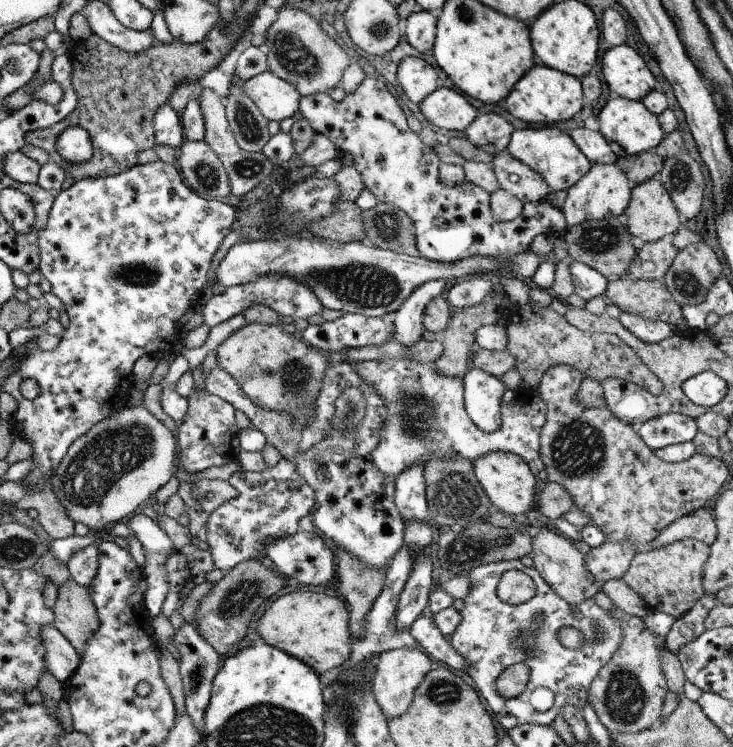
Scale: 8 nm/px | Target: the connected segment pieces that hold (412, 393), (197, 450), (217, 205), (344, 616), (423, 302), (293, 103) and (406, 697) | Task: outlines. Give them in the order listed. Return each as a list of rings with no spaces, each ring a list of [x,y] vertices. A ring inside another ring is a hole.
[[[386,358],[380,362],[368,360],[353,366],[356,374],[386,402],[384,426],[379,430],[380,444],[368,454],[372,464],[386,476],[397,478],[415,461],[425,464],[432,458],[446,460],[462,457],[472,463],[478,456],[498,451],[521,456],[537,477],[543,475],[540,434],[546,422],[547,408],[538,391],[524,386],[506,390],[501,400],[503,416],[500,428],[494,432],[484,432],[474,424],[465,408],[462,378],[438,374],[435,362]],[[385,412],[388,412],[388,416],[385,416]]]
[[[198,381],[187,400],[189,411],[175,431],[178,442],[176,464],[182,464],[188,472],[196,473],[211,466],[226,466],[235,459],[238,460],[242,447],[238,442],[238,426],[234,420],[233,404],[210,394]]]
[[[160,160],[151,162],[150,164],[136,165],[132,168],[114,176],[99,176],[79,180],[67,190],[61,190],[54,199],[52,210],[50,210],[50,218],[46,222],[46,228],[42,232],[38,232],[38,246],[40,246],[40,266],[39,271],[43,274],[44,279],[51,284],[52,293],[54,293],[65,304],[70,324],[65,327],[65,331],[61,336],[59,344],[52,351],[43,351],[37,346],[32,348],[30,354],[24,354],[24,358],[20,360],[20,368],[10,374],[4,382],[2,382],[2,390],[12,395],[16,400],[16,412],[13,418],[13,427],[18,436],[28,441],[32,446],[31,460],[33,465],[31,471],[21,481],[28,486],[28,492],[34,492],[36,482],[40,482],[42,478],[50,480],[54,476],[54,472],[58,470],[58,466],[65,458],[66,452],[74,443],[74,440],[84,436],[90,428],[97,426],[102,420],[108,418],[122,410],[124,406],[130,405],[132,398],[132,390],[135,389],[134,373],[132,372],[134,364],[138,358],[142,356],[166,356],[169,354],[180,355],[181,350],[185,346],[183,328],[178,328],[176,322],[182,320],[182,316],[188,312],[188,308],[192,304],[201,306],[203,299],[200,296],[202,286],[208,280],[208,268],[212,268],[212,258],[218,252],[224,234],[230,232],[234,222],[234,207],[228,206],[228,203],[218,202],[218,199],[206,199],[201,197],[197,192],[192,192],[190,188],[184,186],[182,176],[178,174],[178,170],[170,164],[166,164]],[[26,379],[36,380],[40,387],[40,393],[33,400],[26,399],[20,393],[20,384]]]
[[[292,587],[266,609],[256,628],[260,640],[309,664],[314,672],[322,675],[339,670],[350,656],[352,636],[348,620],[348,606],[338,594],[300,591]]]
[[[428,280],[426,284],[418,286],[394,312],[395,339],[400,344],[412,346],[423,339],[427,330],[423,324],[424,309],[434,296],[445,295],[449,285],[446,280]]]
[[[270,71],[253,76],[242,86],[244,92],[250,96],[250,100],[254,100],[258,108],[262,108],[262,112],[270,121],[280,123],[300,112],[302,94],[294,88],[293,84],[278,78]]]
[[[400,648],[378,655],[371,686],[376,704],[386,716],[386,721],[402,716],[410,708],[416,688],[432,668],[434,668],[432,658],[420,648]]]

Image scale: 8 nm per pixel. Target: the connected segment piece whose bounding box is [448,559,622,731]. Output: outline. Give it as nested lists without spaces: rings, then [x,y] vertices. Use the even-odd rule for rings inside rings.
[[[520,559],[483,564],[466,575],[470,580],[470,592],[463,598],[464,608],[459,610],[462,620],[448,639],[459,654],[466,656],[466,673],[474,680],[476,690],[488,702],[490,712],[502,728],[507,731],[522,724],[550,725],[566,704],[582,709],[594,677],[622,644],[620,624],[598,606],[594,598],[576,605],[568,604],[546,584],[534,567],[526,567]],[[508,570],[526,572],[535,583],[535,595],[527,602],[514,605],[499,598],[498,586]],[[568,628],[580,630],[584,636],[584,644],[578,650],[570,650],[559,641],[558,632]],[[514,663],[524,663],[530,668],[530,680],[524,692],[514,698],[504,698],[498,694],[496,680]],[[538,686],[546,686],[554,692],[556,702],[548,712],[536,712],[528,702],[530,692]]]

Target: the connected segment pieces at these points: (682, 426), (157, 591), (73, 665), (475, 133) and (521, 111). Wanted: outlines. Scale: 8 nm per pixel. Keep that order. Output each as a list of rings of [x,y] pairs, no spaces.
[[[680,412],[656,416],[637,427],[640,438],[653,451],[676,443],[692,441],[698,431],[694,419]]]
[[[140,511],[135,512],[130,518],[127,526],[140,541],[144,549],[144,556],[146,556],[145,572],[149,577],[149,590],[146,591],[146,608],[150,609],[150,616],[158,616],[162,612],[165,598],[170,592],[170,584],[168,584],[168,572],[164,568],[166,560],[176,552],[174,544],[170,537],[154,522],[150,517],[144,515]]]
[[[54,625],[42,628],[41,639],[46,649],[47,672],[64,684],[78,668],[81,655]]]
[[[479,113],[476,120],[465,130],[467,139],[488,154],[496,155],[506,151],[514,127],[498,114]]]
[[[536,63],[510,91],[505,98],[508,112],[528,124],[560,124],[575,117],[586,100],[583,96],[581,79],[564,74],[553,68]]]

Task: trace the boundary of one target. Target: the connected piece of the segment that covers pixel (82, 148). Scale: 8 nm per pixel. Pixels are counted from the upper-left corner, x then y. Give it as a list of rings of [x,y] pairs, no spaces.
[[[70,126],[57,139],[57,153],[62,155],[64,162],[84,164],[94,156],[94,146],[90,134],[82,126]]]

